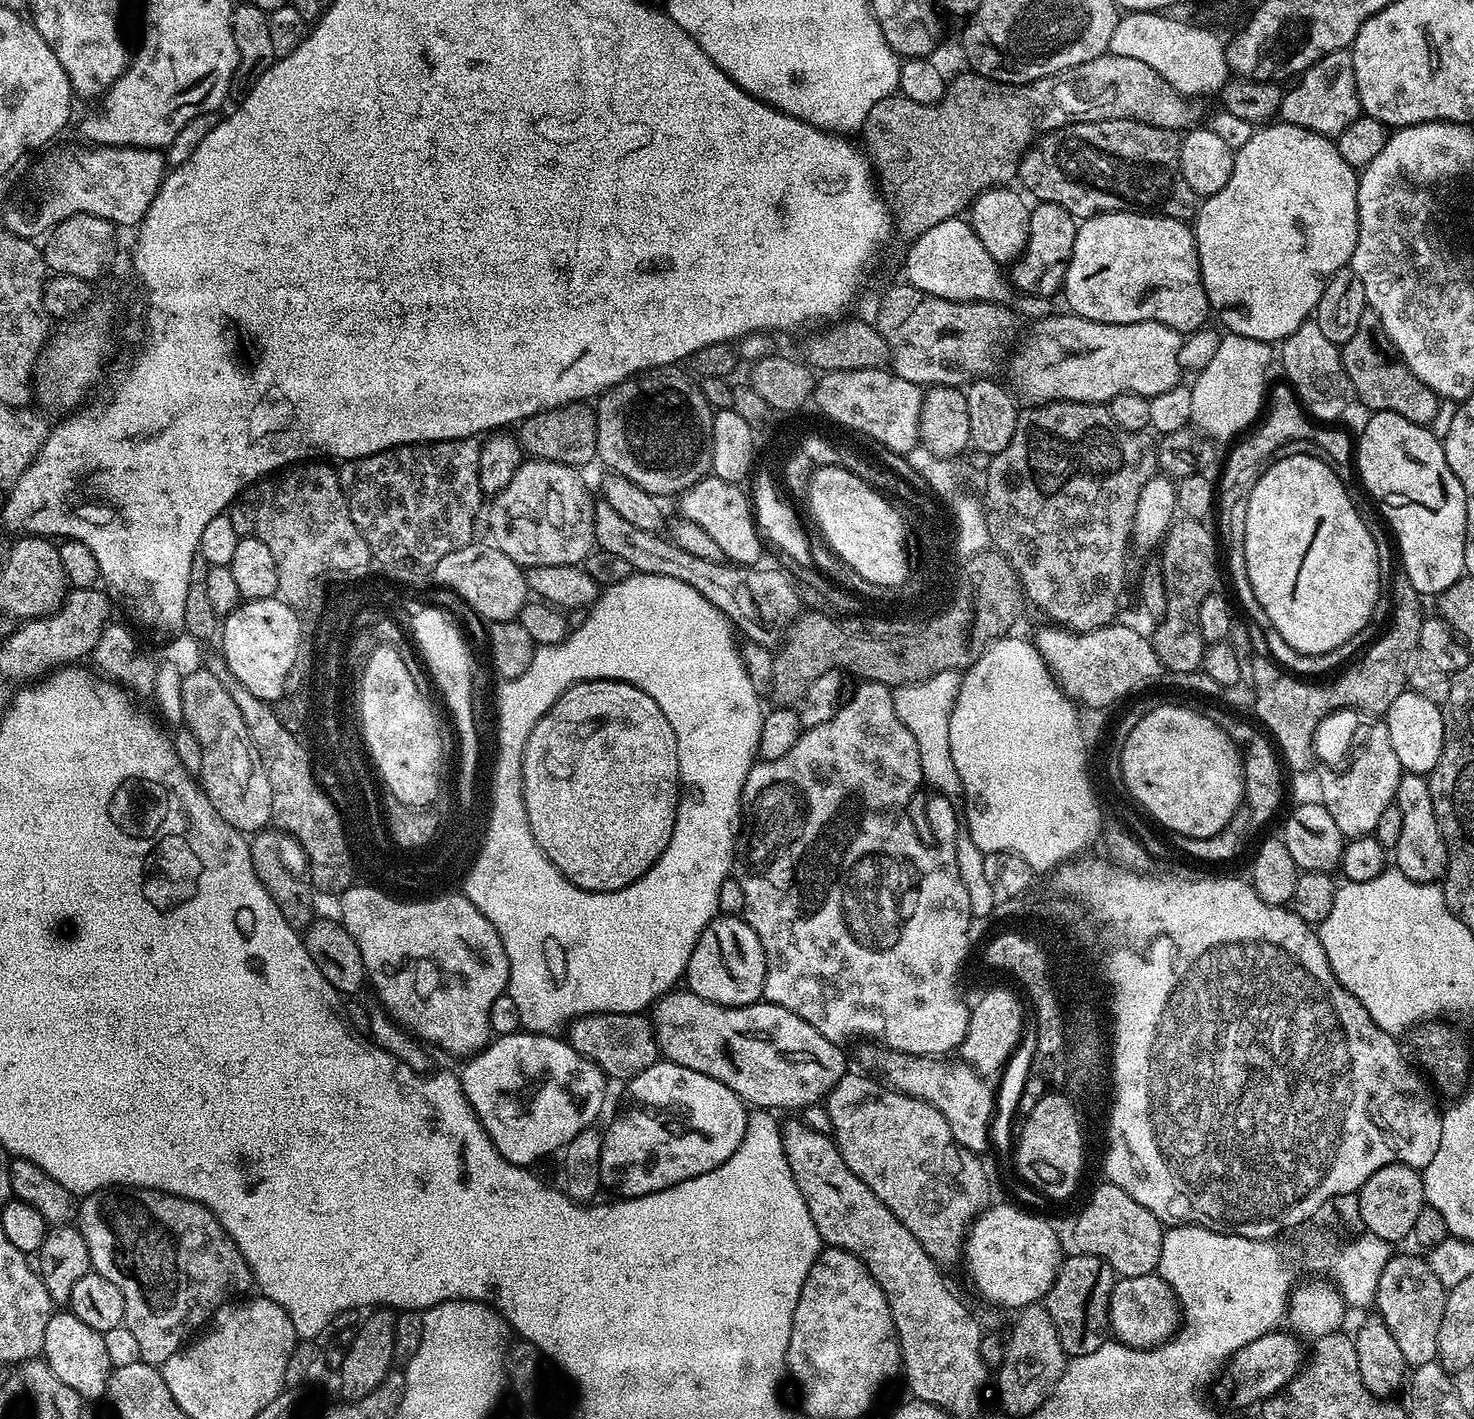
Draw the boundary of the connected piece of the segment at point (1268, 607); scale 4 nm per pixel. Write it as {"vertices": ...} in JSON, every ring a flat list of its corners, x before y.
{"vertices":[[1294,454,1274,462,1258,478,1254,486,1254,494,1250,494,1250,502,1246,510,1246,538,1244,539,1244,549,1246,550,1246,574,1250,578,1250,586,1254,590,1254,598,1266,610,1274,630,1294,646,1302,654,1326,654,1335,652,1338,646,1350,642,1362,629,1369,627,1376,616,1376,603,1382,598,1380,592,1380,552,1376,549,1376,540,1372,537,1372,532,1368,529,1366,521,1360,517,1360,512,1356,509,1356,504,1352,501,1352,496,1348,493,1345,481,1339,476,1335,468,1331,468,1326,462,1308,454]]}

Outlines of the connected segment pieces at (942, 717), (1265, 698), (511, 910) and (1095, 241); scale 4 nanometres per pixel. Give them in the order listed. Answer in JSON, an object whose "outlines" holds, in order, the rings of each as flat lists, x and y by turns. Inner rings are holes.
{"outlines":[[[942,670,942,674,934,674,929,680,918,684,902,684,892,688,892,701,898,718,914,734,914,742,918,742,918,758,922,762,924,784,932,787,939,795,956,798,961,795,958,769,954,767,954,757,950,755,950,714,960,693,960,672]],[[1397,571,1392,580,1388,629,1381,631,1355,660,1341,667,1331,678,1301,678,1281,668,1275,660,1259,655,1255,665,1256,688,1259,689,1258,720,1264,725,1263,731,1274,741,1285,765,1309,766,1309,747,1316,743,1318,726,1331,712,1356,708,1359,712,1387,714,1390,706,1394,706,1394,698,1408,688,1406,668,1410,654,1420,647,1418,633,1426,615,1423,603,1425,601,1420,592,1414,590,1407,574]],[[637,572,630,578,626,578,617,584,609,584,601,591,597,601,592,605,586,622,582,626,571,629,568,637,560,644,542,644,537,647,530,666,526,666,525,672,518,674,513,680,500,680,500,689,496,692,496,765,492,768,492,794,490,801,496,806,496,816,492,816,492,832,488,832,488,848,484,848,484,856,480,856,480,864,476,864,476,872,472,872,472,880,463,879,462,891,482,914,498,930,502,938,502,946,506,950,506,958,510,962,510,974,508,975,507,994,518,1006,518,1018,520,1028,537,1034,548,1034,559,1024,565,1025,569,1020,578,1016,589,1016,595,1012,634,1012,643,1013,651,1009,656,1001,666,993,673,991,676,984,681,983,682,977,687,973,690,954,702,934,702,930,720,912,718,906,718,890,722,890,722,882,729,879,732,871,732,862,736,855,736,837,740,818,740,795,742,786,746,782,746,774,750,774,754,761,758,756,760,735,762,734,762,722,765,709,760,708,761,693,750,682,750,678,744,669,744,663,740,657,738,644,732,641,733,625,723,612,719,612,694,586,686,586,686,582,678,582,678,578,666,578,658,574,646,574],[582,680,621,680,627,684,633,684,638,690,650,694,654,702,658,702,658,710,666,714,666,722,674,730,674,738,678,742,678,770,682,773,682,795,678,814,674,822,674,834,670,834,670,842,666,850,654,862,654,866,642,878,638,878,630,886,613,892,587,892,578,886,574,886,561,874,546,858,546,854,534,842,534,834,528,825,526,818,526,806,524,805,524,779,522,778,522,762,524,761,524,747,534,730,534,726,554,706,554,702,567,688]],[[1103,212,1097,216,1091,216,1088,220,1079,221,1074,238,1074,250,1068,263,1068,269,1064,275,1062,285,1062,296,1068,299,1068,304,1073,313,1087,320,1102,322,1103,324,1133,324,1134,322,1146,322,1153,320,1159,324,1170,326,1174,331,1181,334,1199,332,1205,327,1204,324,1210,320,1210,309,1208,307,1208,295,1204,289,1204,283,1200,277,1200,263,1198,262,1198,250,1196,249,1196,238,1193,229,1183,220,1166,218,1165,216,1154,216,1142,212]]]}

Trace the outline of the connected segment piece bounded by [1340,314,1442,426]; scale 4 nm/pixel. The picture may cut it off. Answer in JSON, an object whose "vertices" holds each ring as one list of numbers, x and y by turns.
{"vertices":[[1365,314,1354,338,1340,348,1340,360,1352,383,1355,399,1361,400,1372,412,1393,412,1402,414,1402,418,1410,418,1410,422,1415,424,1431,425,1431,420,1440,412,1441,397,1432,392,1430,386,1423,384,1404,363,1397,362,1391,355,1388,357,1376,345,1375,332,1378,328,1373,317]]}

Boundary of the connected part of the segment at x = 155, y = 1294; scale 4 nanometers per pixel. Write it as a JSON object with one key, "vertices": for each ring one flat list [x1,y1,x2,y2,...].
{"vertices":[[103,1188,79,1201,78,1227,82,1238,86,1238,86,1250,90,1250,91,1271,110,1278,110,1282,122,1290,126,1302,123,1327,134,1334,140,1359,145,1364,163,1366,170,1354,180,1351,199,1324,207,1325,219,1308,233,1298,243,1297,243,1292,253,1287,250,1266,205,1204,149,1188]]}

